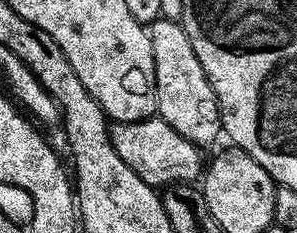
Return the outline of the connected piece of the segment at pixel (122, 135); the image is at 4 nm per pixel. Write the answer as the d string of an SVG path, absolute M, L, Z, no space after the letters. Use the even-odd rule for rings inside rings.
M159 116L144 118L141 122L113 122L111 137L121 159L149 186L168 188L174 184L193 184L196 178L198 181L202 177L202 151L197 143L175 132Z

